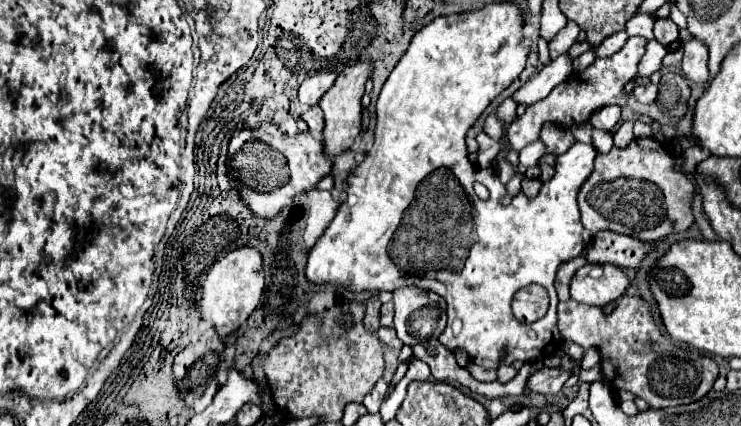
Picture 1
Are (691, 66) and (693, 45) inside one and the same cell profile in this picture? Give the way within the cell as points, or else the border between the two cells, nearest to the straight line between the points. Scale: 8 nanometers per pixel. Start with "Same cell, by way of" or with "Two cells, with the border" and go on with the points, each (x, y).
Same cell, by way of (698, 56)

